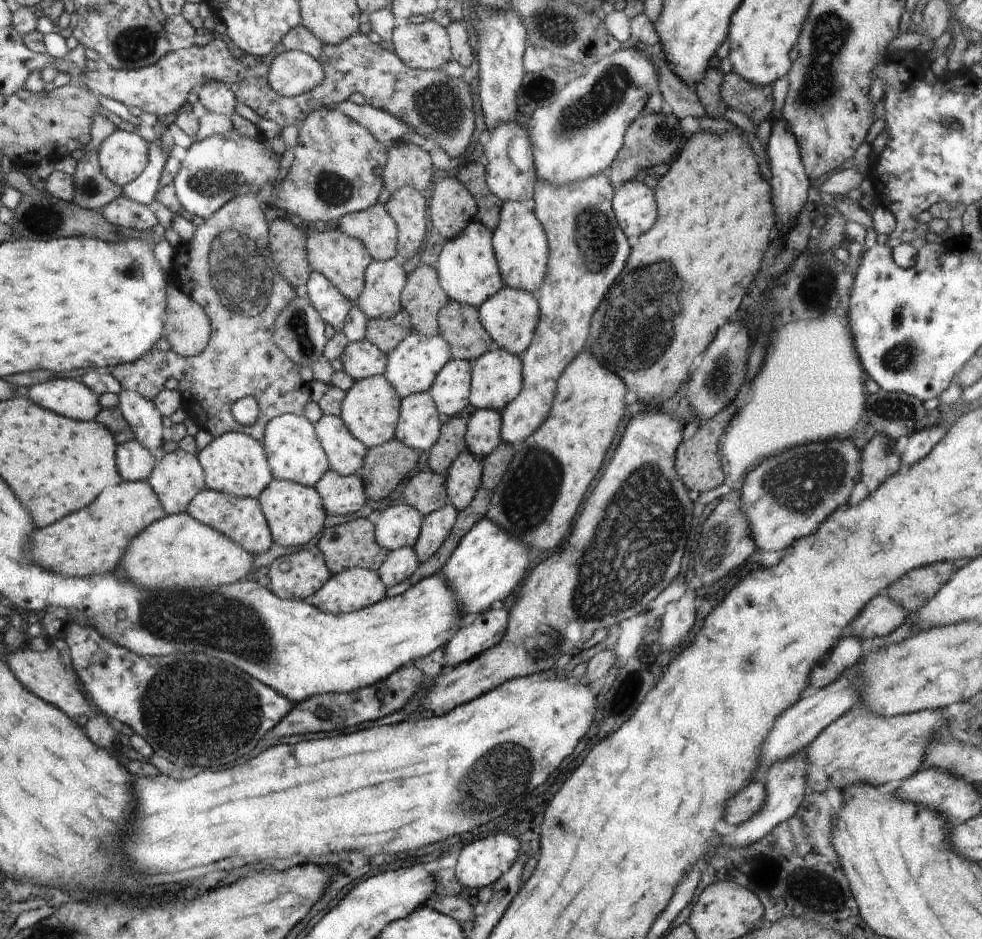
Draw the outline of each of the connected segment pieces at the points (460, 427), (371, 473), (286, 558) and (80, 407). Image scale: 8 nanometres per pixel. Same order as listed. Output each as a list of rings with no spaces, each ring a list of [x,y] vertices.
[[[463,418],[443,419],[438,442],[432,446],[428,464],[432,471],[446,474],[456,457],[465,449],[467,422]]]
[[[394,438],[368,449],[360,470],[364,492],[370,500],[382,500],[408,476],[418,464],[420,452]]]
[[[316,543],[307,549],[280,556],[269,566],[270,590],[280,600],[308,600],[330,580]]]
[[[52,379],[31,386],[28,398],[56,414],[72,420],[97,420],[98,398],[80,379]]]

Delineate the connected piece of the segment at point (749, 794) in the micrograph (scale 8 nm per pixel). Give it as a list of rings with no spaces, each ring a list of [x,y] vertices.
[[[752,780],[728,800],[724,820],[728,824],[744,824],[762,810],[766,802],[766,784],[763,780]]]

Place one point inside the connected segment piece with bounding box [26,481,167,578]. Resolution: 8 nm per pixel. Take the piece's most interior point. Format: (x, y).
(92, 542)

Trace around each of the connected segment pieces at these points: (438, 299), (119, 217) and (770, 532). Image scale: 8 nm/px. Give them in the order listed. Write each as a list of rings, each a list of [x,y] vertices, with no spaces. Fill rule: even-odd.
[[[421,264],[411,274],[407,274],[406,284],[402,289],[401,306],[408,312],[414,330],[424,336],[441,336],[437,314],[448,304],[449,296],[440,286],[437,270],[434,266]]]
[[[123,194],[100,210],[104,218],[115,226],[136,230],[151,230],[157,224],[156,215],[148,206],[138,204]]]
[[[834,439],[792,448],[764,459],[748,472],[738,500],[750,522],[757,548],[784,551],[798,538],[818,530],[834,510],[846,504],[850,490],[861,481],[862,453],[850,439]]]

